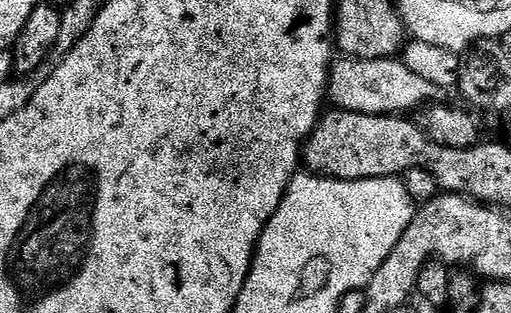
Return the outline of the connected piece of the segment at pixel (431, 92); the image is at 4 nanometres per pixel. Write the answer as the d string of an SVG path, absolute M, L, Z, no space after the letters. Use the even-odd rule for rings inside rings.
M340 56L328 71L328 93L331 105L338 110L349 110L359 114L407 115L408 110L419 111L441 101L442 88L418 72L410 72L399 57L366 60Z

